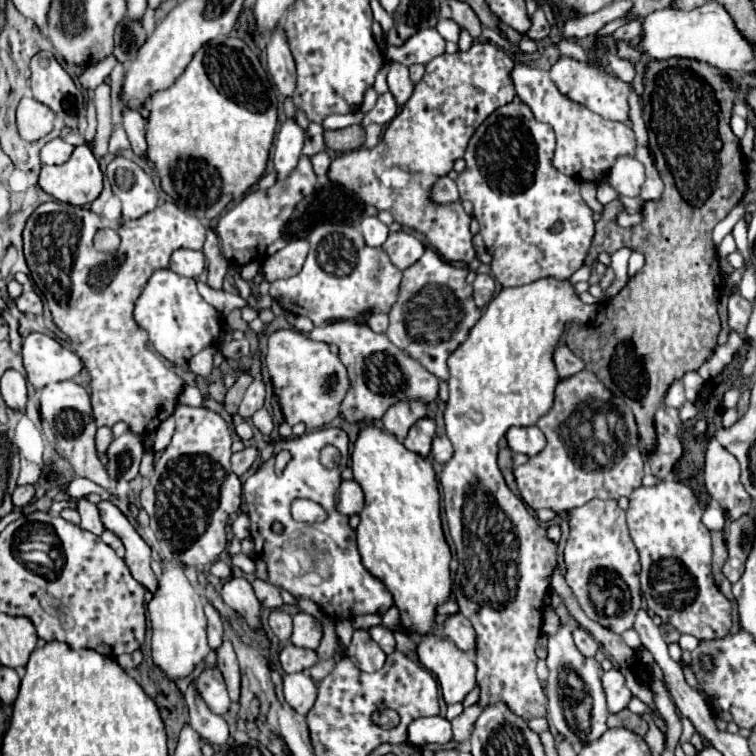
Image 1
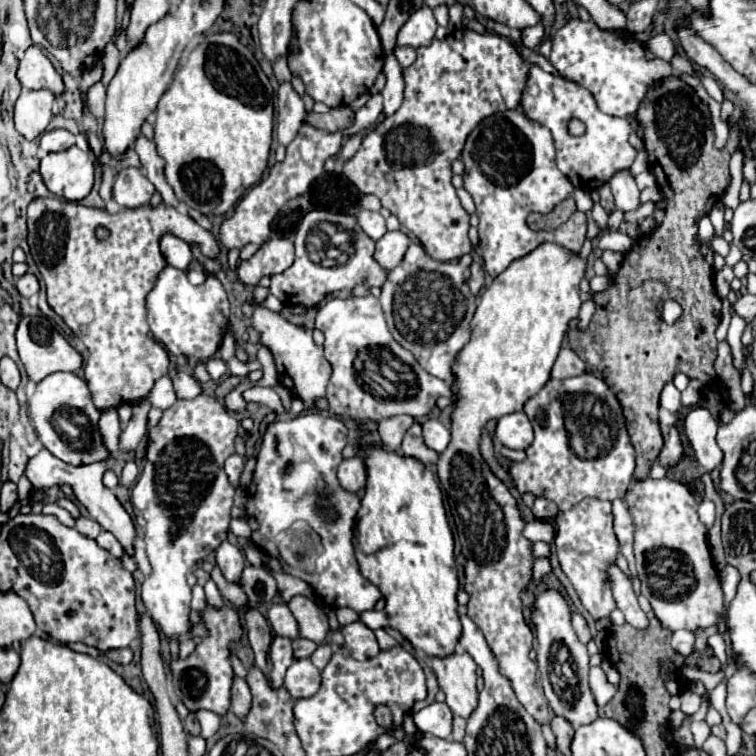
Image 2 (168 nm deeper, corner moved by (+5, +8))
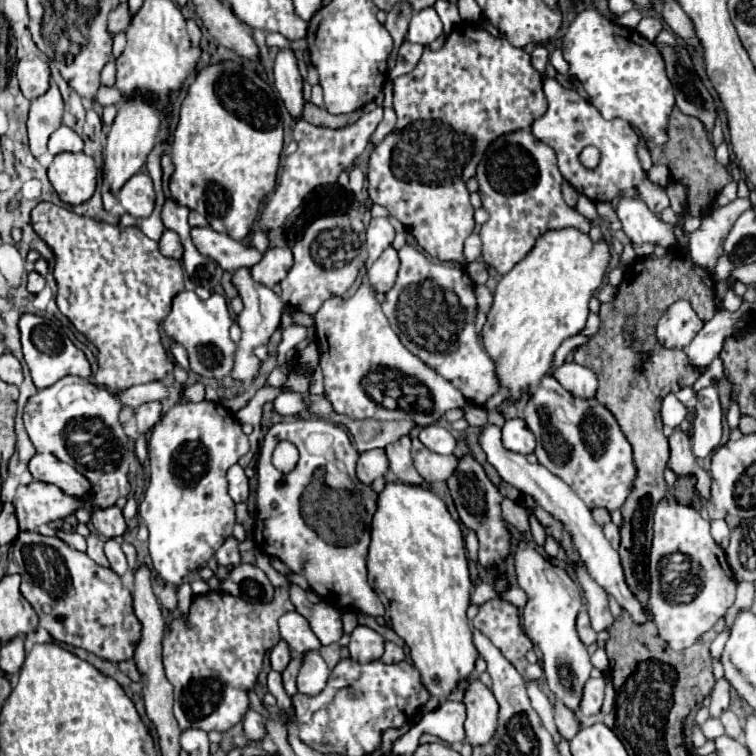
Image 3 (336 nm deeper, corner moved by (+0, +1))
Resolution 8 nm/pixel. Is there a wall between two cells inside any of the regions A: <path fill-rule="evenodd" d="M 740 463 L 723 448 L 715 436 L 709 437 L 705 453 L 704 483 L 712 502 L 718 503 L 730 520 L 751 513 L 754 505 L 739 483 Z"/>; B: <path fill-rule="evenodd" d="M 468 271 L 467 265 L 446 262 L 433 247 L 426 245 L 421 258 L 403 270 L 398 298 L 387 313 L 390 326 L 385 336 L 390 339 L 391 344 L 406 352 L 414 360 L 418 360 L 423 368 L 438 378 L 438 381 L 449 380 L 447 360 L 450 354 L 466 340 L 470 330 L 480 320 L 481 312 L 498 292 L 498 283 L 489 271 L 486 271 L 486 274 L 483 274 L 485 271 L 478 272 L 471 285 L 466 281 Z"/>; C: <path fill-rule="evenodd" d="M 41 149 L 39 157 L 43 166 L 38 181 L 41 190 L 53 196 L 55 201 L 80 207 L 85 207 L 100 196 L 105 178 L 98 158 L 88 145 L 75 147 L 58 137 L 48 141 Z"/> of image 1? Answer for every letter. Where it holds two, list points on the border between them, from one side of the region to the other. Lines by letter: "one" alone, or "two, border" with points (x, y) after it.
A: one
B: two, border (471, 284), (472, 297), (475, 303), (482, 309)
C: two, border (75, 147), (71, 151), (69, 158), (62, 163), (43, 165)

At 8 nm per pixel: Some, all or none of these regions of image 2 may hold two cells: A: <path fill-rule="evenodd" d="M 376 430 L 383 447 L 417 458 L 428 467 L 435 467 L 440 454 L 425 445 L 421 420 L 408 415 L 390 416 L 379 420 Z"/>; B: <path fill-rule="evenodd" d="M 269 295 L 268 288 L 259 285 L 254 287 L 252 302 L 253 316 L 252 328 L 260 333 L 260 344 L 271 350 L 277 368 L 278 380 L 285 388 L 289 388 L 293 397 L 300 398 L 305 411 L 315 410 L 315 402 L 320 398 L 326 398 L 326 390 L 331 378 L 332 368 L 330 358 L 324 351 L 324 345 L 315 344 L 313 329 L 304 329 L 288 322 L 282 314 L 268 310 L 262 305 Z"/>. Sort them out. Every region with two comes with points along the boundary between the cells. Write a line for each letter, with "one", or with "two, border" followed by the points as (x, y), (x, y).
A: two, border (417, 420), (404, 433), (399, 451)
B: one

